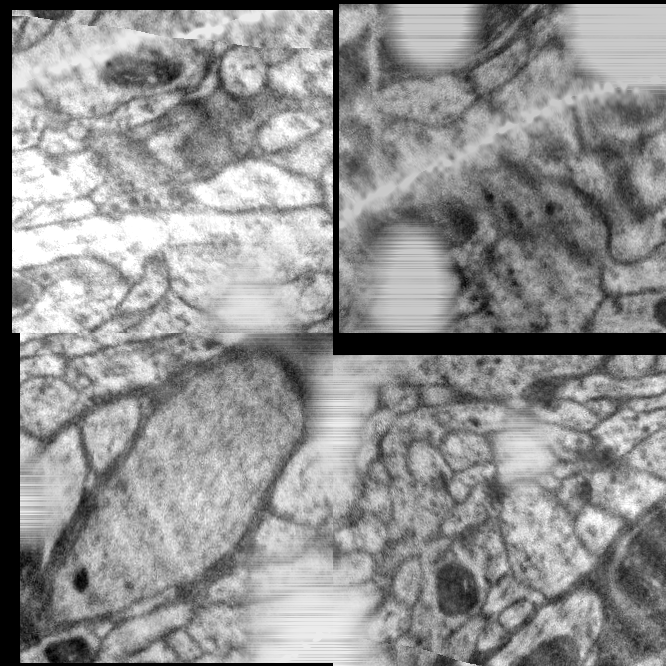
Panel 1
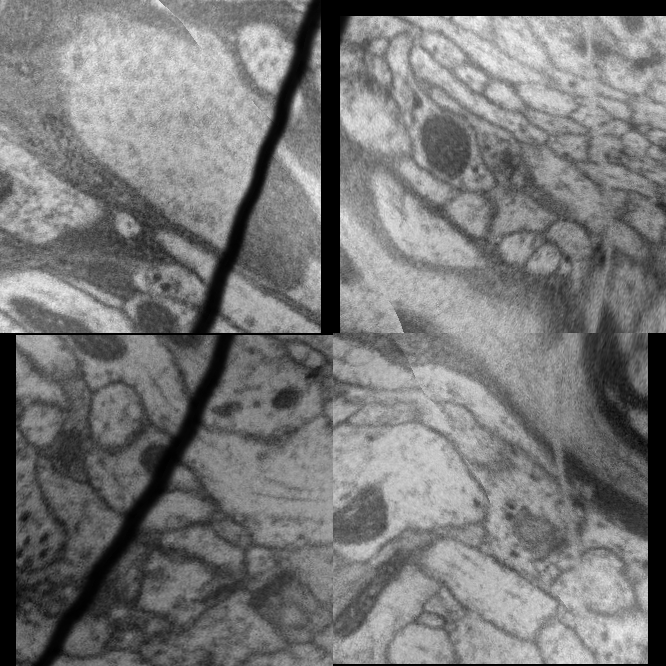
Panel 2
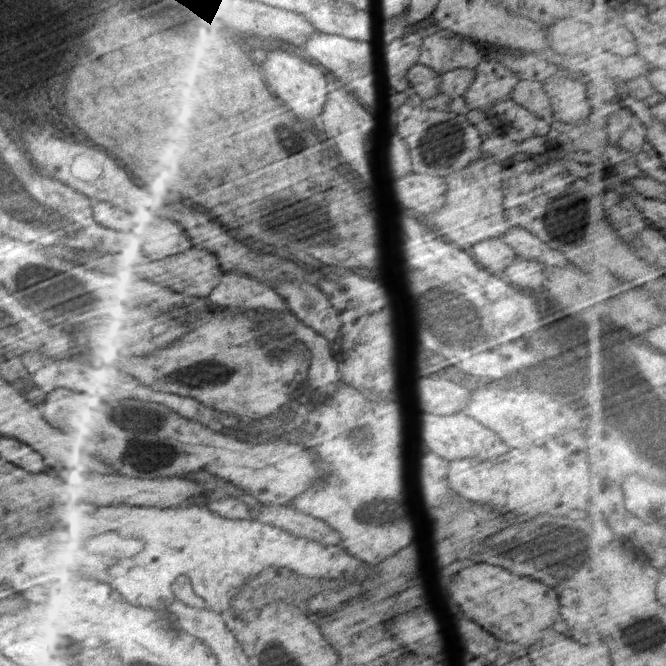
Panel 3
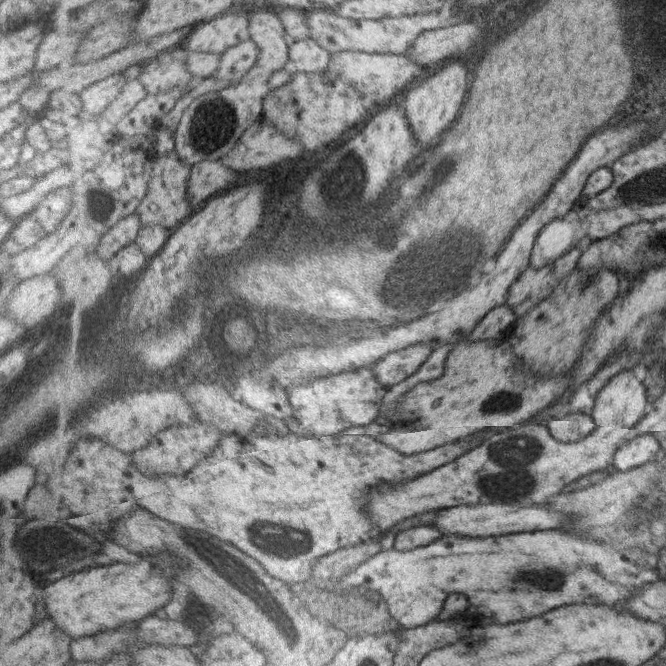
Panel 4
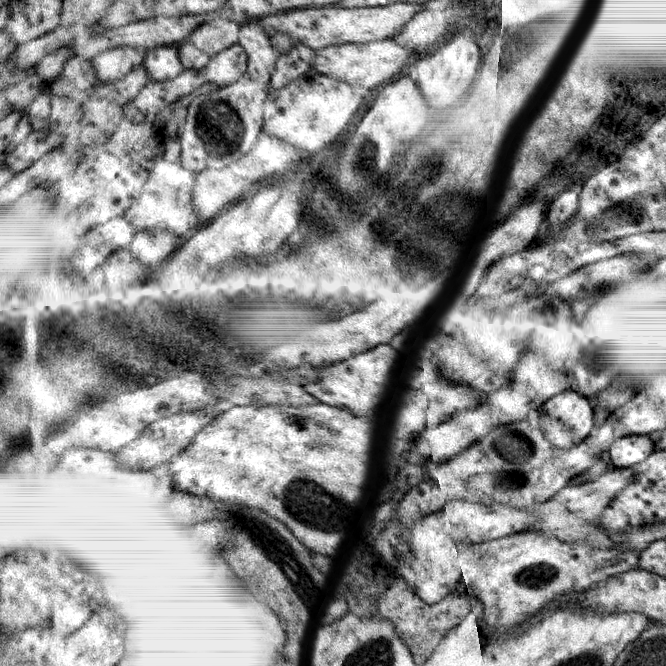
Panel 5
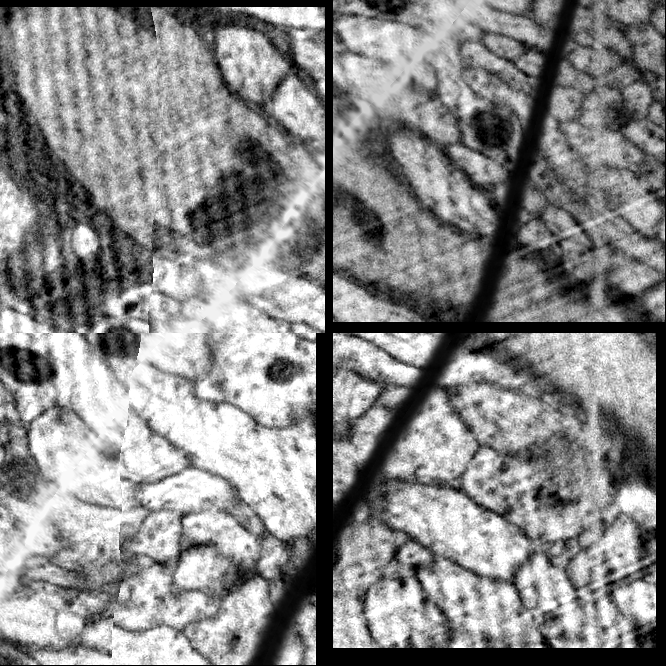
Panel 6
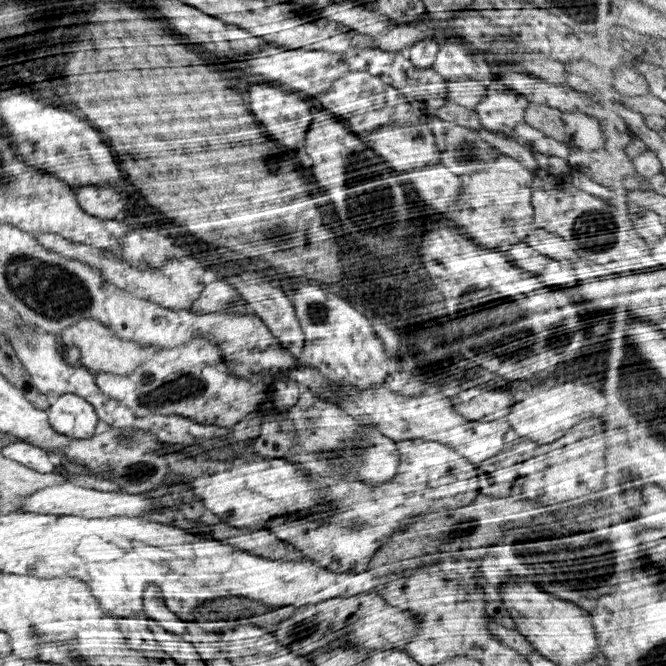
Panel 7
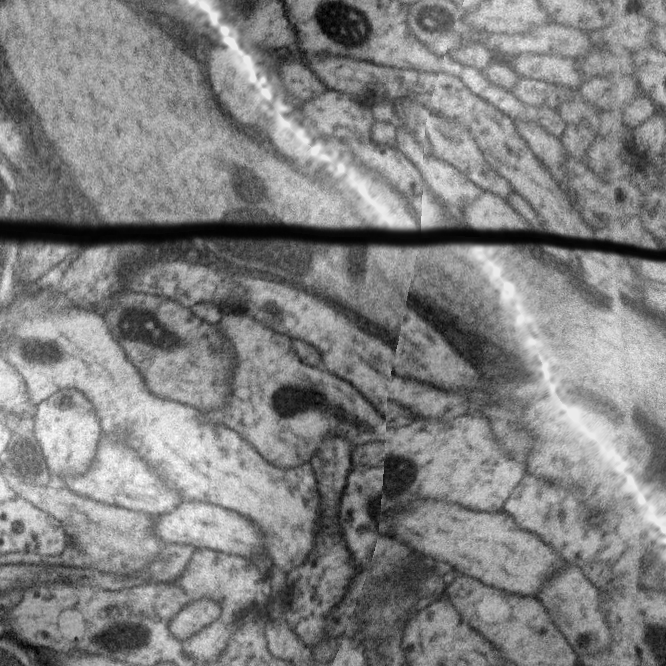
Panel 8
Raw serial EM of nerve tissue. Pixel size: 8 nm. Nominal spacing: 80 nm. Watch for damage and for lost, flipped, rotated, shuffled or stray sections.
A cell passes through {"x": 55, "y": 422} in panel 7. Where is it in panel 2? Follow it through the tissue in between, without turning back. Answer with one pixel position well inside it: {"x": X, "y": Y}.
{"x": 117, "y": 414}

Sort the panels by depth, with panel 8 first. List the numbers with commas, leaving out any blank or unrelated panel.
8, 6, 2, 5, 4, 3, 7, 1

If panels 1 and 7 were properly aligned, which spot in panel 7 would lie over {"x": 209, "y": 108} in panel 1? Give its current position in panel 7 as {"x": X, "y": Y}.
{"x": 102, "y": 441}

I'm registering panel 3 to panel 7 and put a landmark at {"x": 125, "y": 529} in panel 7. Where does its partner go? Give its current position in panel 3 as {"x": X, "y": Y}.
{"x": 143, "y": 517}

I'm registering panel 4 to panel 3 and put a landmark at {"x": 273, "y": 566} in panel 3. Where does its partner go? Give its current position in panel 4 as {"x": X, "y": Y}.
{"x": 371, "y": 586}

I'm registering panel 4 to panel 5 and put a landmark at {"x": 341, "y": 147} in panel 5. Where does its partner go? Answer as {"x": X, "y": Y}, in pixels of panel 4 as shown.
{"x": 329, "y": 157}

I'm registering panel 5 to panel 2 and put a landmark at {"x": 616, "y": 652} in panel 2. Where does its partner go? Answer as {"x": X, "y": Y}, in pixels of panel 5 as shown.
{"x": 23, "y": 663}

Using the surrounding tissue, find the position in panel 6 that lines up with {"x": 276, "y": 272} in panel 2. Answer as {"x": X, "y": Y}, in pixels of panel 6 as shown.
{"x": 292, "y": 248}

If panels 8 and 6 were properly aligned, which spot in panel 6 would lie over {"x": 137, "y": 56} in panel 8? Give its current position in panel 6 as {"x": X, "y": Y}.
{"x": 141, "y": 62}

